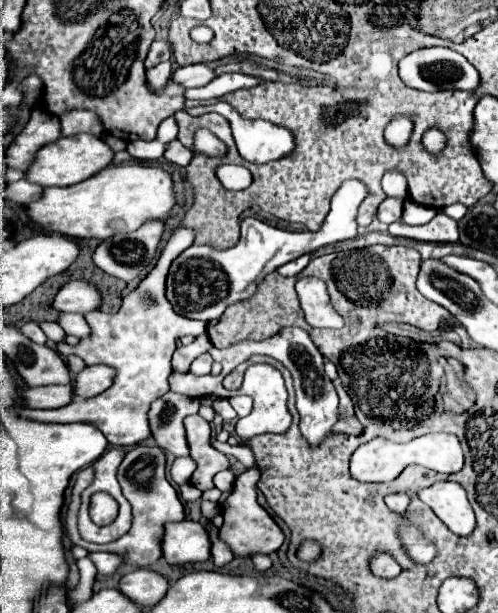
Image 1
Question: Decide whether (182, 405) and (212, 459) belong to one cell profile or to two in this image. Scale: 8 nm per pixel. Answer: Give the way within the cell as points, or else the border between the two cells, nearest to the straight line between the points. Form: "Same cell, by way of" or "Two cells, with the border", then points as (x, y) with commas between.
Two cells, with the border (189, 455), (190, 449), (188, 446), (188, 439), (186, 438), (184, 421), (185, 417), (189, 417), (189, 415), (198, 413)

